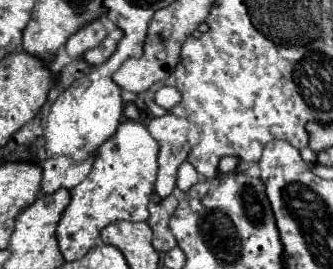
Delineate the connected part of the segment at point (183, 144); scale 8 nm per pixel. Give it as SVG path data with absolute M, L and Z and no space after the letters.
M166 113L162 117L154 117L148 123L148 131L160 143L158 179L154 189L160 197L168 197L176 185L178 167L186 161L190 149L200 139L200 127L192 121L176 117L174 113Z

